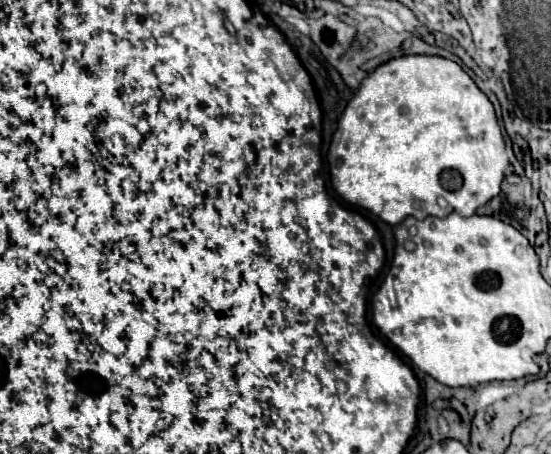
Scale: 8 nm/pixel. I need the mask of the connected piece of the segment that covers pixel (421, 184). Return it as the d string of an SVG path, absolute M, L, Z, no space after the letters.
M402 55L402 57L390 59L388 63L382 63L378 69L374 69L374 73L370 73L370 77L366 77L362 81L358 93L350 99L350 103L346 105L346 109L344 109L340 121L338 121L338 129L332 137L330 151L328 151L328 165L330 165L332 187L336 189L336 193L342 199L346 199L352 205L358 205L358 207L372 211L374 215L378 215L388 225L398 225L406 217L424 219L428 215L446 217L450 213L460 213L464 217L474 215L478 207L486 205L492 197L496 197L500 193L500 183L502 183L504 171L508 167L508 157L506 157L506 145L504 145L502 129L500 129L496 113L494 113L494 105L476 87L472 77L456 61L446 59L446 57L438 57L438 55Z

